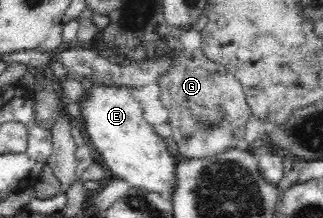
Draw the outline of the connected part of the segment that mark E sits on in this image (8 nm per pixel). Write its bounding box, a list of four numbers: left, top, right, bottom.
[71,82,177,199]

